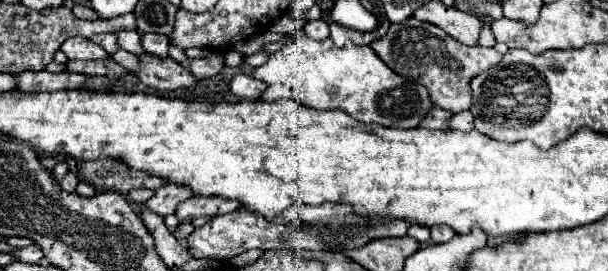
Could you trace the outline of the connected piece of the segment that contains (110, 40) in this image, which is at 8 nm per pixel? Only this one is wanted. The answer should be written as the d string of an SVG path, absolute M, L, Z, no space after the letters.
M101 33L101 35L95 35L95 37L91 37L91 41L97 43L97 45L101 45L109 55L113 55L113 53L119 49L117 37L115 37L113 33Z

